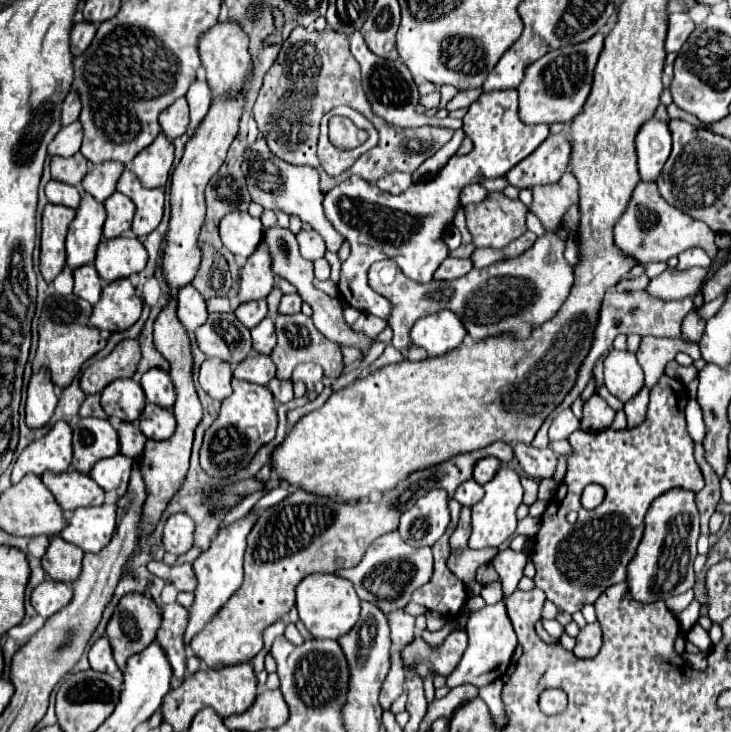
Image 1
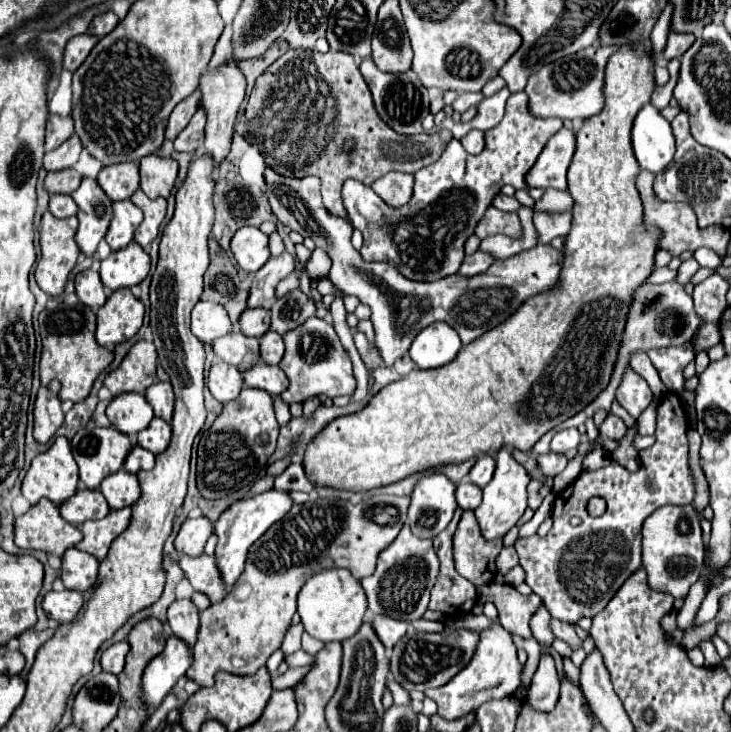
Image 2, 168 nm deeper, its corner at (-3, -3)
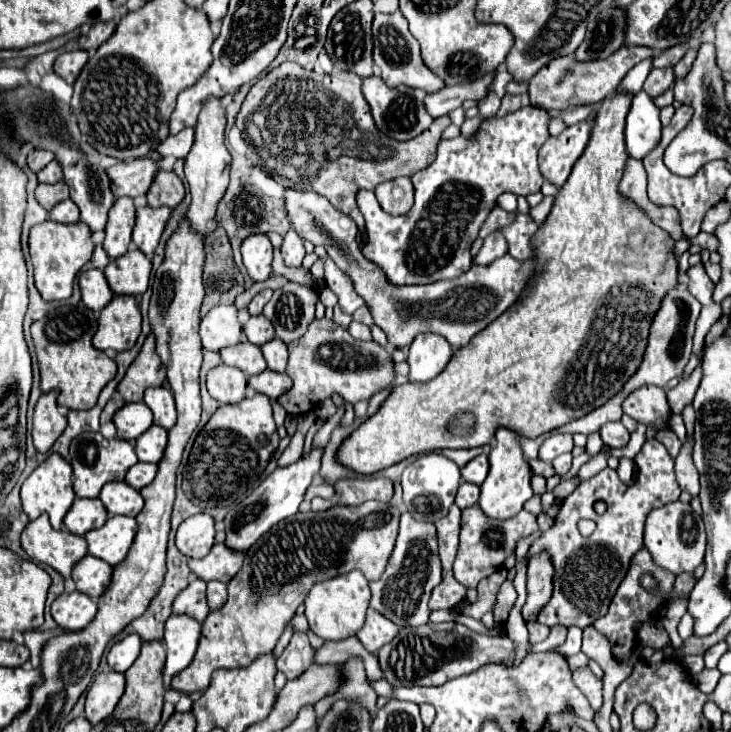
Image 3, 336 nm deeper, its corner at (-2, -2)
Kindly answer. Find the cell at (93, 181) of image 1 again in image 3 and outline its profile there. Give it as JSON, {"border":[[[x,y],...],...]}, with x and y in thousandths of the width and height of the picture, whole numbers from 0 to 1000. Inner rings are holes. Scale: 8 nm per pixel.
{"border":[[[186,216],[178,221],[161,221],[159,227],[148,230],[150,257],[159,270],[164,268],[194,268],[202,262],[211,238],[216,232],[216,224],[205,216]]]}

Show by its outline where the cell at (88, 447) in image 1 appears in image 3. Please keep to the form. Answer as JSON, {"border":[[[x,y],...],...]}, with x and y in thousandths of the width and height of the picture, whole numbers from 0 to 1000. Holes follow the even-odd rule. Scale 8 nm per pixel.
{"border":[[[112,590],[107,593],[98,607],[96,607],[96,634],[101,639],[101,672],[107,680],[131,680],[137,675],[137,667],[150,658],[150,656],[170,656],[172,642],[186,634],[186,617],[183,617],[183,607],[175,601],[164,601],[164,598],[142,598],[137,590]]]}

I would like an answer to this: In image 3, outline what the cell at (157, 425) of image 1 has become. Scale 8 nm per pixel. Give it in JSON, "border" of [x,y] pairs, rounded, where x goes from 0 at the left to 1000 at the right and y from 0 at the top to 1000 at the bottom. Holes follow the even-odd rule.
{"border":[[[208,579],[189,601],[186,601],[186,620],[194,631],[216,631],[224,620],[230,604],[230,590]]]}

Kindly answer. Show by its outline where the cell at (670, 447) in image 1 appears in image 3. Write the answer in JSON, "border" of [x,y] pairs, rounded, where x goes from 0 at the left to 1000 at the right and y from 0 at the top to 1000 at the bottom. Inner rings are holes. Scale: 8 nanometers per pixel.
{"border":[[[886,601],[867,626],[873,648],[865,664],[845,656],[843,642],[826,639],[813,653],[793,658],[793,664],[769,683],[766,699],[758,719],[741,727],[722,749],[722,762],[747,754],[758,773],[758,814],[739,833],[736,850],[747,855],[807,855],[815,844],[826,842],[848,795],[854,792],[862,765],[881,746],[881,710],[889,697],[908,689],[925,686],[930,680],[930,664],[922,653],[922,626],[914,620],[911,609],[900,601]],[[826,683],[832,689],[829,699],[813,702],[813,686]],[[791,708],[810,708],[815,724],[807,735],[793,732],[788,713]]]}

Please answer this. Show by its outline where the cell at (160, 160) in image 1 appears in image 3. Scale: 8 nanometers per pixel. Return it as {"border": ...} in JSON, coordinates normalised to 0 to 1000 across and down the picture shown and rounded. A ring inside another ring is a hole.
{"border":[[[219,230],[216,240],[211,240],[211,251],[205,254],[205,262],[200,268],[202,268],[202,279],[208,284],[216,284],[216,281],[238,284],[252,270],[249,246],[238,235],[227,235]]]}

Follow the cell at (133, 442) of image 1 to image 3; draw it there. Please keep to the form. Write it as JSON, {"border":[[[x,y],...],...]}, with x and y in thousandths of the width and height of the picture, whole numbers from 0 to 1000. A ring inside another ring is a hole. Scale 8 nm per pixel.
{"border":[[[186,631],[186,634],[178,639],[178,645],[172,645],[172,658],[175,658],[181,667],[192,669],[192,667],[197,667],[200,661],[205,661],[205,658],[211,656],[213,642],[216,642],[213,634]]]}

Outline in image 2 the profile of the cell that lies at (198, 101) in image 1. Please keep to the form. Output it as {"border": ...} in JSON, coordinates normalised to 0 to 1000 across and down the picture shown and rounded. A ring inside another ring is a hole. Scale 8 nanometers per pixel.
{"border":[[[272,146],[267,160],[259,165],[259,171],[239,187],[237,193],[237,204],[239,206],[269,206],[278,198],[278,179],[280,176],[280,160],[278,160],[278,149]]]}

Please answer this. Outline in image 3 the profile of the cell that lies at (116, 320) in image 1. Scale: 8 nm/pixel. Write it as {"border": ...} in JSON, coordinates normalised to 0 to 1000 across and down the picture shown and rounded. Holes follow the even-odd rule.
{"border":[[[156,404],[150,415],[137,426],[134,451],[126,470],[134,478],[175,478],[192,459],[192,421],[181,404]]]}

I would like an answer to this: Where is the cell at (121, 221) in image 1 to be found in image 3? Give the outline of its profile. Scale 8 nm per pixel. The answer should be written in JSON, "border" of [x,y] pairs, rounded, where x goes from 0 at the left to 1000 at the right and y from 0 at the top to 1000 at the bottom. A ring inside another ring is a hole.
{"border":[[[159,270],[148,292],[142,342],[156,355],[178,339],[178,320],[183,311],[183,276],[181,270]]]}

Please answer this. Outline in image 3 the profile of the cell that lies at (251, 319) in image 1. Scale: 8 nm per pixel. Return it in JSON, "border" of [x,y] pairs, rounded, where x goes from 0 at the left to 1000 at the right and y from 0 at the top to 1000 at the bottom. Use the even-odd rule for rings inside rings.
{"border":[[[356,429],[356,432],[339,434],[339,440],[334,443],[334,456],[337,456],[339,467],[358,473],[358,470],[364,470],[367,464],[375,462],[375,448],[372,448],[369,437],[364,437],[364,432]]]}

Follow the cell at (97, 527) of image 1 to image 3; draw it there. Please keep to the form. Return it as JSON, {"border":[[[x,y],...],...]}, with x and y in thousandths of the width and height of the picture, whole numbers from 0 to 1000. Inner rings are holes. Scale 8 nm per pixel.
{"border":[[[150,705],[140,721],[118,730],[120,757],[159,773],[175,757],[175,749],[189,727],[189,716],[178,705]]]}

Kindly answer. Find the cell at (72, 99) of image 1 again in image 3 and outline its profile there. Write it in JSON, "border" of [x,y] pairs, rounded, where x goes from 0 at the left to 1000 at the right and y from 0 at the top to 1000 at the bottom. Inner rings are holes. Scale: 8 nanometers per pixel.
{"border":[[[41,202],[41,208],[38,208],[38,227],[47,235],[60,230],[68,219],[74,219],[74,208],[63,208],[60,202]]]}

